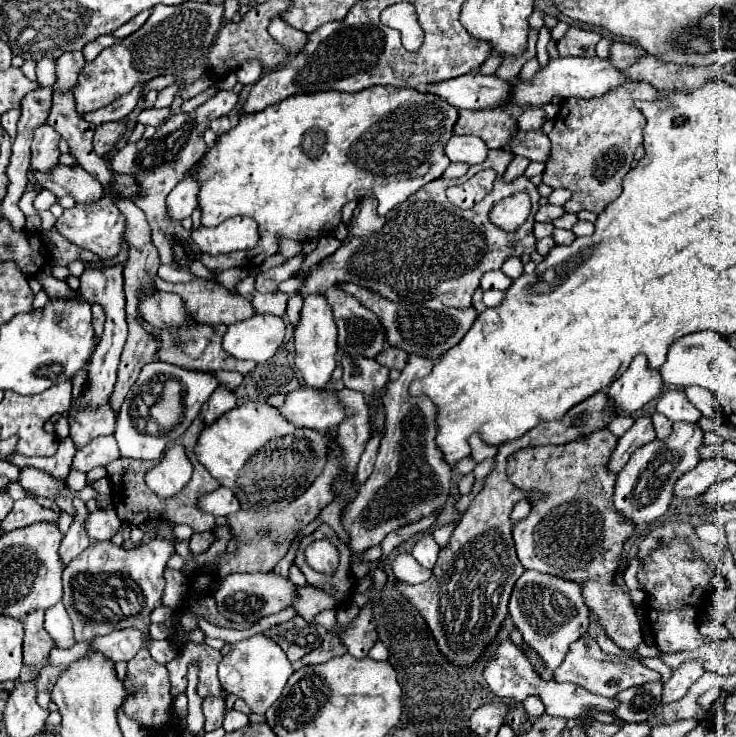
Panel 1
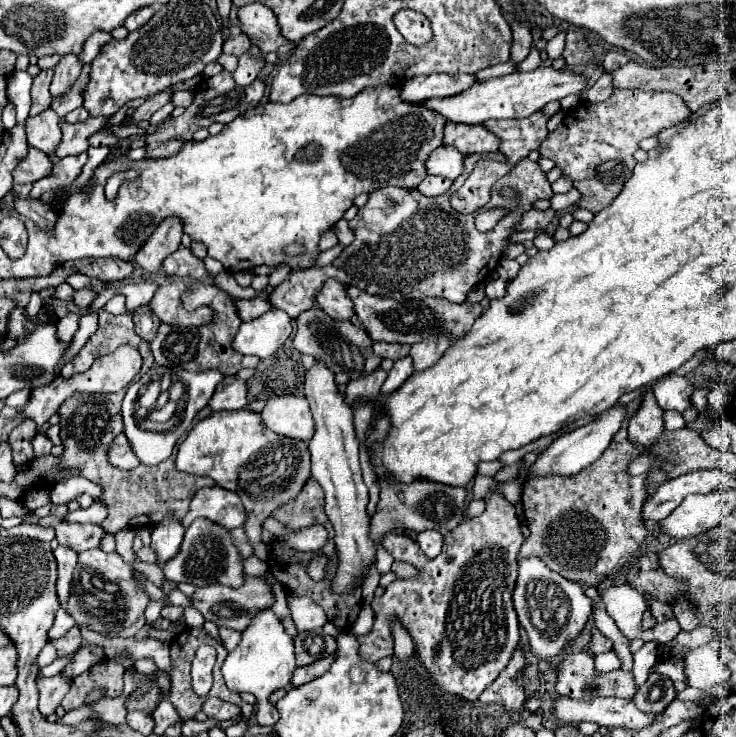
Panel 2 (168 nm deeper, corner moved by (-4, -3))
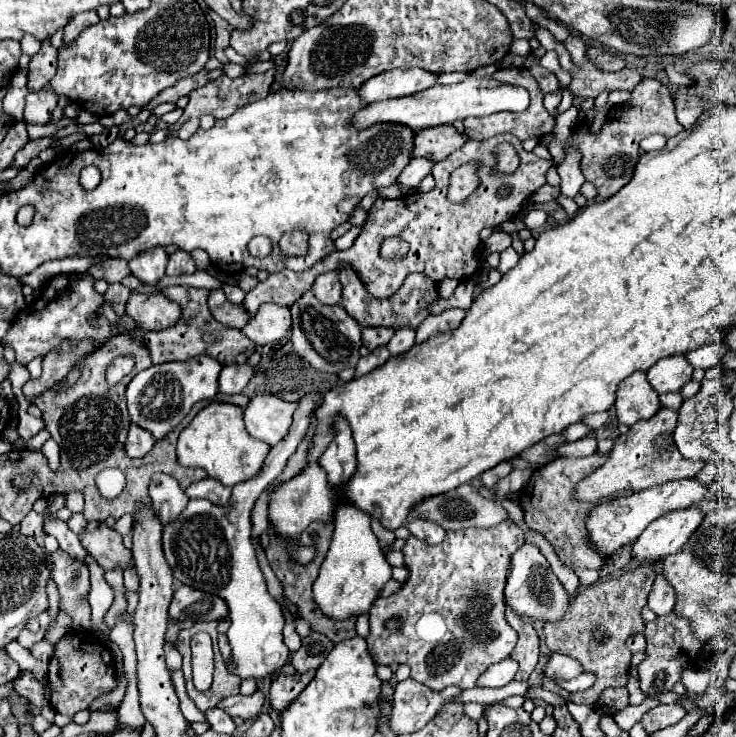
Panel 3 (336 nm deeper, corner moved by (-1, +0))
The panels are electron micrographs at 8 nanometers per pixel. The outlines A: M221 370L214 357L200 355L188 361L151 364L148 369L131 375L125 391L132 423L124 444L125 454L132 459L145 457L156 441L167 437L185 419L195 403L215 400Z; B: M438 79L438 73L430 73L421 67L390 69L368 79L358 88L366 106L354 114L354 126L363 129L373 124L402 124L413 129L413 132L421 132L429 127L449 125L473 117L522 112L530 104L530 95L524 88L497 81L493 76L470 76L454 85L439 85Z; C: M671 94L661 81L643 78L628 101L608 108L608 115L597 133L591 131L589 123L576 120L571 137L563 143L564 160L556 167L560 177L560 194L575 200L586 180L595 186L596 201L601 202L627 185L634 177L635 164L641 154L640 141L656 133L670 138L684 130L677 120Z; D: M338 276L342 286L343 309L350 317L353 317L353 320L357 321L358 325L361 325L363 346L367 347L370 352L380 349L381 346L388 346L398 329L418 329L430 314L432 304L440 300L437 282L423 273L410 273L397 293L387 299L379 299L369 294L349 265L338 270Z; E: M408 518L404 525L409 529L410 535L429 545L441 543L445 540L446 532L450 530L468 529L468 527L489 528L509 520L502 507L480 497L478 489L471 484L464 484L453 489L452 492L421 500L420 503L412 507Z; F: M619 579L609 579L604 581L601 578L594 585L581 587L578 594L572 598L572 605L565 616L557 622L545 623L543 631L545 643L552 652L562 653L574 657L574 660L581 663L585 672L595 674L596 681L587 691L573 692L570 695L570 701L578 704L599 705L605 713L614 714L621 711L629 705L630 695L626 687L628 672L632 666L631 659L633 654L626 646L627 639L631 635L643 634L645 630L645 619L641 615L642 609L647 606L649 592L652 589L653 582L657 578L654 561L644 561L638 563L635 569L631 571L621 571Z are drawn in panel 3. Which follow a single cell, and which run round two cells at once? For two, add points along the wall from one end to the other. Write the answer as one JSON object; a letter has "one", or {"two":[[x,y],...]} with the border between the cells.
{"A":{"two":[[132,424],[134,423],[144,428],[155,441]]},"B":{"two":[[436,84],[407,96],[385,98],[366,104]]},"C":{"two":[[564,150],[567,147],[572,147],[580,155],[579,168],[585,179]]},"D":{"two":[[362,328],[368,326],[389,326],[395,332]]},"E":{"two":[[409,519],[413,517],[424,518],[440,525],[446,531]]},"F":{"two":[[625,686],[608,686],[599,694],[596,703]]}}

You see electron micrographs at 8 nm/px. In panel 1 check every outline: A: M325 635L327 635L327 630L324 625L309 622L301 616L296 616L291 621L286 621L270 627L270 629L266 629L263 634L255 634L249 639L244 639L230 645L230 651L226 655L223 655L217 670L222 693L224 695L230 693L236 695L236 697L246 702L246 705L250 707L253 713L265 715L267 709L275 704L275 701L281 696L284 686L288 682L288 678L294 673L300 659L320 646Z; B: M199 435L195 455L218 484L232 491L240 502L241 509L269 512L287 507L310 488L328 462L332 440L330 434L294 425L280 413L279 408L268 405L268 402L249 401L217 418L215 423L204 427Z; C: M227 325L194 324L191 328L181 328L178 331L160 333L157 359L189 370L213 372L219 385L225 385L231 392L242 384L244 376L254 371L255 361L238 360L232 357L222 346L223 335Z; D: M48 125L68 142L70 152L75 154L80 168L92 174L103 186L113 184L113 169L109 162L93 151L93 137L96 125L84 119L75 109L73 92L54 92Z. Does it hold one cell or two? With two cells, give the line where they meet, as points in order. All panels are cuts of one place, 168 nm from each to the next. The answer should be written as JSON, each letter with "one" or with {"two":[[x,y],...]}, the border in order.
{"A":{"two":[[262,634],[271,638],[295,665]]},"B":"one","C":{"two":[[213,372],[216,370],[232,370],[239,372],[243,376]]},"D":"one"}

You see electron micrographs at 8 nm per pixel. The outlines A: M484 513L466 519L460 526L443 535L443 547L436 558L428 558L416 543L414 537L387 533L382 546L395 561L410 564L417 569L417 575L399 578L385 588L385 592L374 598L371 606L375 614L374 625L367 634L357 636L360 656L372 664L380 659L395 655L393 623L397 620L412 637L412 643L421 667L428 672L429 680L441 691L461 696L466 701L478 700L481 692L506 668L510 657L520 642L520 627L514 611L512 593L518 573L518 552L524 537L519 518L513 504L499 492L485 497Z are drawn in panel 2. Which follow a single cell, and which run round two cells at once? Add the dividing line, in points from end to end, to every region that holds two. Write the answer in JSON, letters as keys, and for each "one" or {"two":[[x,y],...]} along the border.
{"A":"one"}

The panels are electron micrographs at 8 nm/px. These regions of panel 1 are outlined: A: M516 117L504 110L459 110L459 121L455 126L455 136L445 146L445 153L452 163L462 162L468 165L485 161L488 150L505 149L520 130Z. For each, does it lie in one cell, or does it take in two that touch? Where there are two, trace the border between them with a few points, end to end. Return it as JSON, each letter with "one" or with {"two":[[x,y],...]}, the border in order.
{"A":{"two":[[455,135],[478,136],[489,149]]}}

